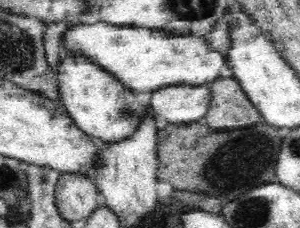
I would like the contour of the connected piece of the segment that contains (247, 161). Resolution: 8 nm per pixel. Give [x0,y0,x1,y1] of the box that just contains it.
[158,122,282,203]

